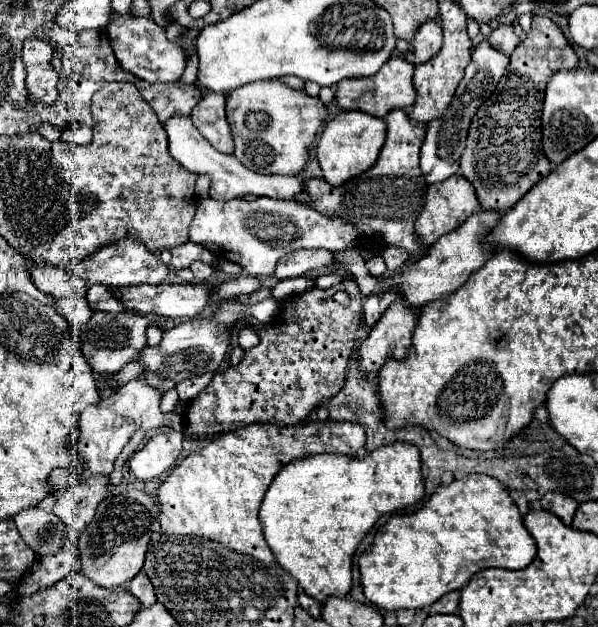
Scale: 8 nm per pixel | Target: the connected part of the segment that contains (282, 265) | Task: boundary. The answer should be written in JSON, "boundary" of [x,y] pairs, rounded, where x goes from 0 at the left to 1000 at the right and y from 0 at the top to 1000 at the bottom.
{"boundary":[[[493,399],[493,402],[473,408],[463,418],[460,440],[467,447],[497,443],[497,440],[507,440],[510,434],[517,434],[517,431],[547,424],[550,418],[557,418],[557,402],[543,402],[543,399]]]}

